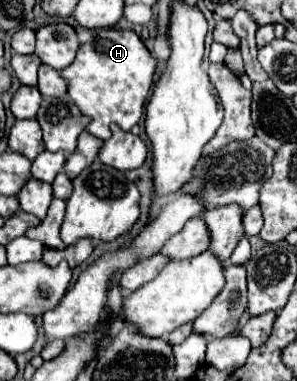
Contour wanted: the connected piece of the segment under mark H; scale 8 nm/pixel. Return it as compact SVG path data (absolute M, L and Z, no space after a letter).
M100 29L92 43L80 47L74 63L62 69L62 77L68 81L68 95L74 105L82 115L92 119L86 131L106 141L110 139L110 123L130 131L130 127L140 121L154 81L154 71L156 59L134 31Z

